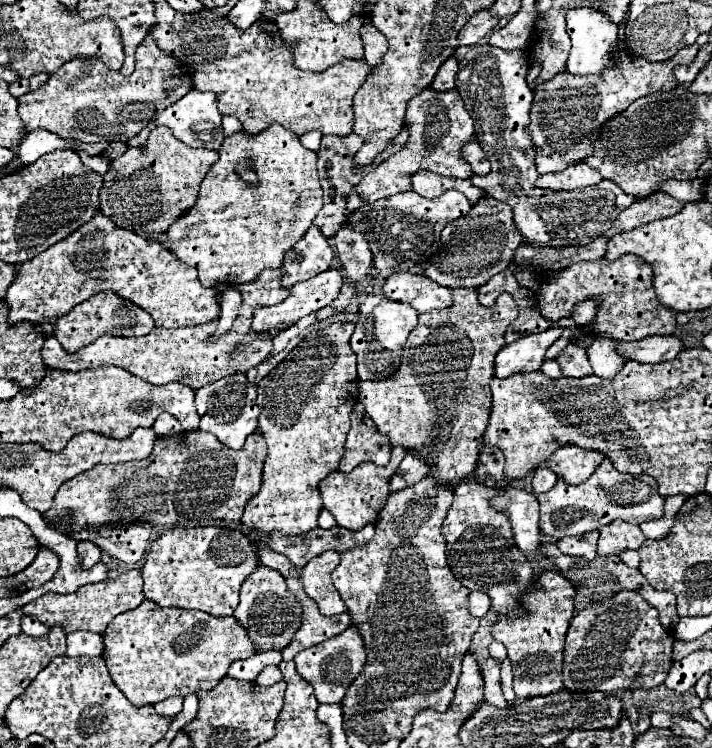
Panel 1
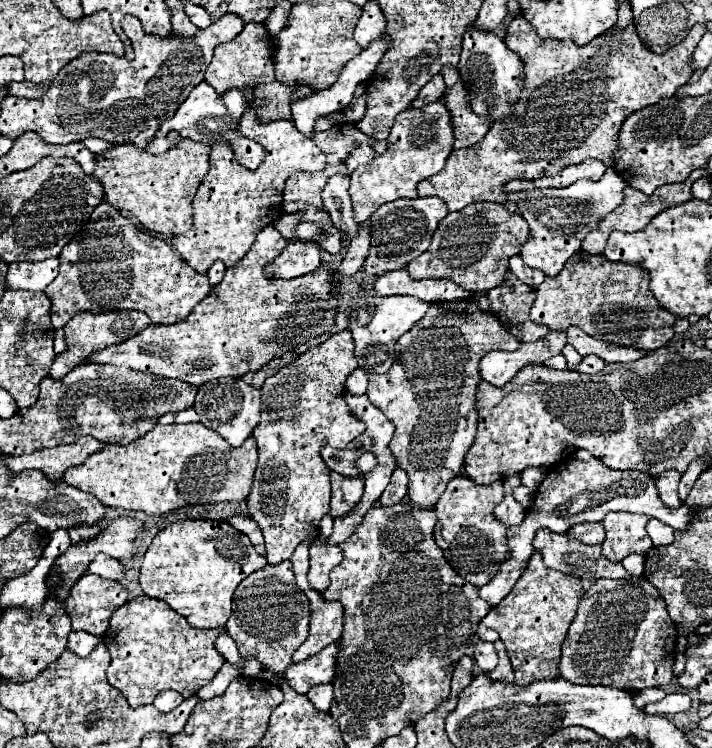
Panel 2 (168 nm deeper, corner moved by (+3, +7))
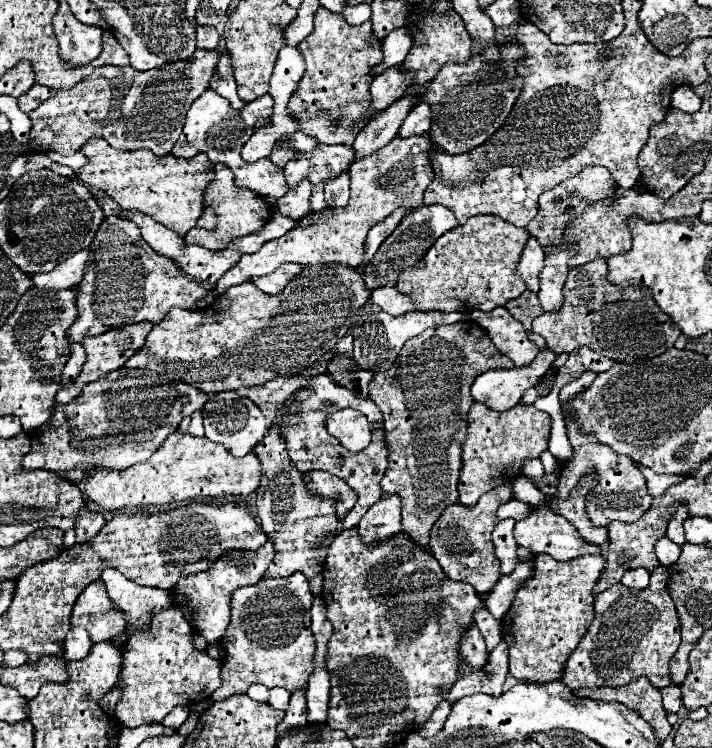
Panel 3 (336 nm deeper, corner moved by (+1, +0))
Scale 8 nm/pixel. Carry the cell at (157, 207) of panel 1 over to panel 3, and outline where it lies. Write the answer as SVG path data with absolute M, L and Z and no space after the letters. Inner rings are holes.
M90 138L80 152L88 158L88 164L76 170L76 178L88 186L106 192L122 210L136 210L152 216L166 228L186 236L196 226L204 212L204 192L214 180L214 164L206 154L198 154L190 160L176 158L172 154L156 156L150 150L116 150L106 144L104 138Z

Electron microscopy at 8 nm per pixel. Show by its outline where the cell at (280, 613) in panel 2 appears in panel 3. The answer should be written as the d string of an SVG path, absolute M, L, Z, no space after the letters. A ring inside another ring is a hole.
M300 572L288 578L262 578L254 586L244 586L232 592L232 622L226 634L218 640L218 646L224 650L224 658L220 660L222 686L210 696L212 702L246 692L254 682L264 684L266 688L286 688L288 692L308 688L316 652L316 640L310 632L312 598L308 578Z

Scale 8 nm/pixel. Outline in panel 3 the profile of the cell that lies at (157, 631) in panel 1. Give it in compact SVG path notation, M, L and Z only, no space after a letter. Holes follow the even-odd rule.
M174 606L154 614L148 626L130 636L128 644L122 648L122 700L114 708L114 716L126 728L158 724L174 706L192 706L208 700L220 686L220 662L210 658L206 652L194 652L192 636L194 630L184 614Z

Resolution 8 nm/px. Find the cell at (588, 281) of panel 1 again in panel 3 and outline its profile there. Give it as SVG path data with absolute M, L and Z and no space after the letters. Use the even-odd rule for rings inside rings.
M604 258L572 268L564 284L564 306L558 312L534 318L532 330L546 338L546 346L554 354L570 354L580 346L588 346L614 362L638 362L660 356L672 348L682 334L680 328L658 308L648 288L622 288L608 282Z

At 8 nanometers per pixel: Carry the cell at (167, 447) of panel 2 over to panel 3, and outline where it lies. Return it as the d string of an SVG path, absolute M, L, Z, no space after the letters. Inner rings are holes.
M172 432L162 446L150 456L150 460L134 464L126 470L106 470L106 468L92 468L92 476L86 482L86 494L90 500L100 504L104 510L122 510L122 508L134 508L134 506L144 506L144 504L172 504L172 502L184 502L184 500L216 500L224 496L240 496L240 494L250 494L258 488L260 484L260 472L262 466L258 464L258 458L250 452L248 456L236 458L232 456L222 444L210 442L206 436L196 438L186 432Z

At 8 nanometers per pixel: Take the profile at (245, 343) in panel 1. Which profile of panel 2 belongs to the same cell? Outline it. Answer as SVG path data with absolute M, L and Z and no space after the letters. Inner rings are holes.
M266 225L266 229L258 233L246 257L238 261L234 267L226 269L222 283L216 285L212 293L204 301L200 301L200 305L196 305L196 309L184 321L174 325L152 323L138 335L118 345L110 345L100 351L94 351L86 361L98 365L126 365L136 371L174 377L192 385L202 385L206 381L214 381L220 377L242 377L248 371L258 371L270 359L282 357L288 349L330 331L338 309L338 299L334 295L330 269L320 267L316 273L310 273L306 277L296 277L296 279L276 279L264 273L266 265L270 265L270 261L274 261L282 253L284 243L286 239L282 237L282 233L274 225Z

